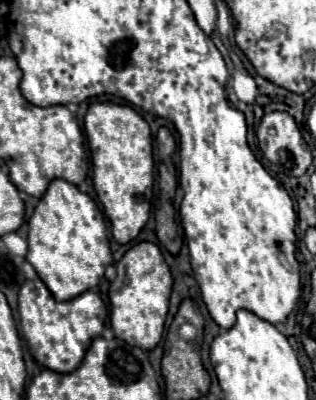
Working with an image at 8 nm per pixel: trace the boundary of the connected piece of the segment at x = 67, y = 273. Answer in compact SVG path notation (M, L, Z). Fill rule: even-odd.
M62 178L50 182L28 220L26 260L36 268L42 282L58 300L76 298L96 286L104 276L104 268L112 262L104 214L96 202Z

